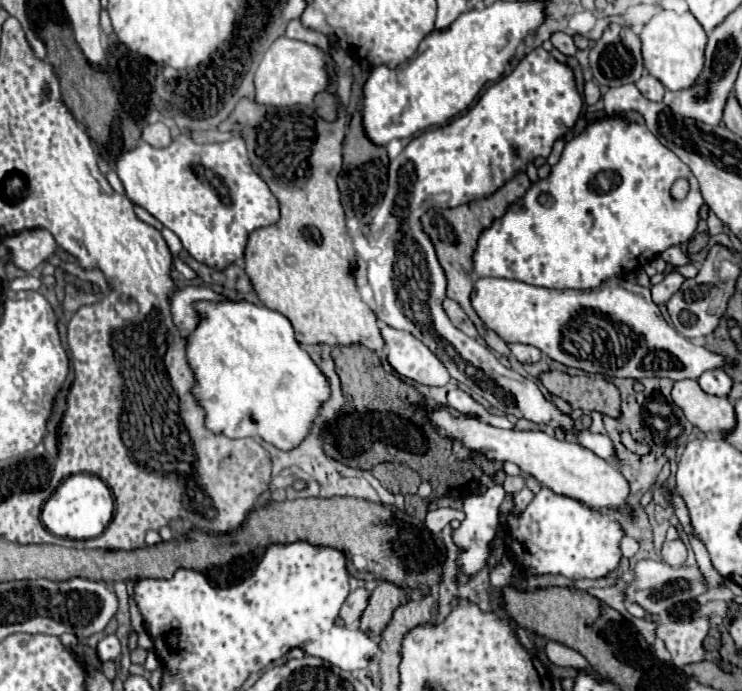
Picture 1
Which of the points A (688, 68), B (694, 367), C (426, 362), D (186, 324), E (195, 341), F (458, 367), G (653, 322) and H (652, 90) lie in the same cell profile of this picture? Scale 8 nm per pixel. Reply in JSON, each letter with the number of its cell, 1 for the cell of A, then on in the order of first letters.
{"A":1,"B":2,"C":3,"D":4,"E":5,"F":6,"G":2,"H":7}

